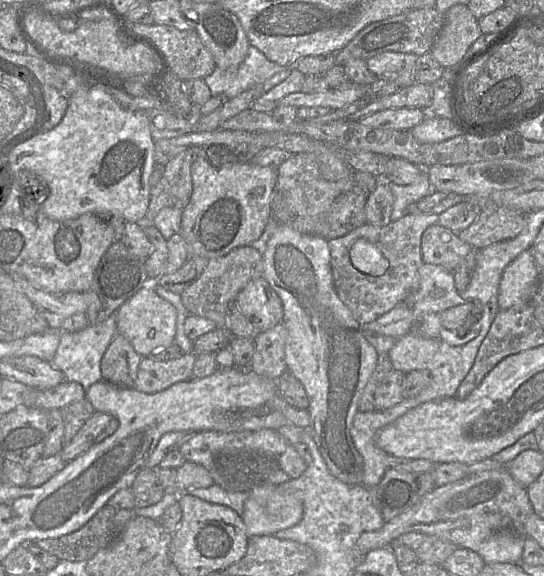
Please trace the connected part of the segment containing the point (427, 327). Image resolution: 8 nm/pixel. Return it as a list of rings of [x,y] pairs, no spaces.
[[[423,263],[419,268],[419,277],[416,301],[412,306],[414,327],[411,332],[417,332],[420,336],[428,339],[440,339],[451,346],[462,346],[476,338],[480,328],[476,327],[475,322],[464,336],[460,336],[458,331],[448,329],[442,324],[441,314],[443,311],[467,303],[455,287],[454,273],[440,265]]]

